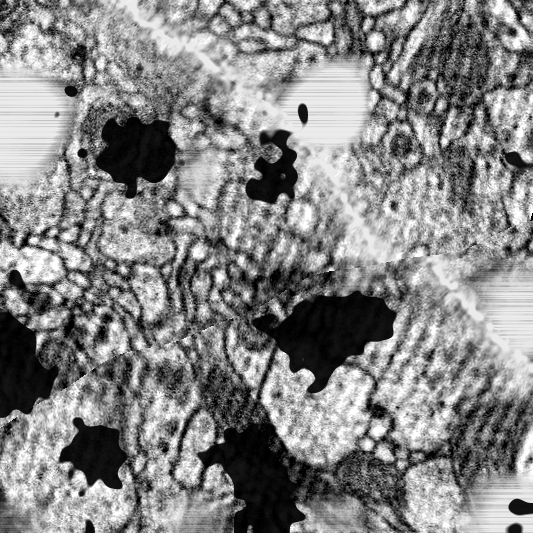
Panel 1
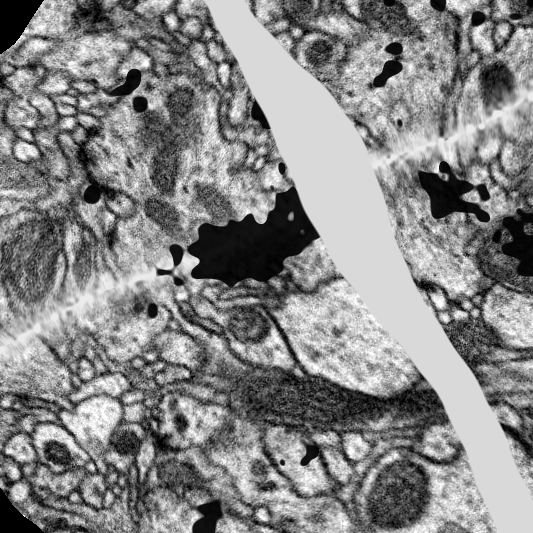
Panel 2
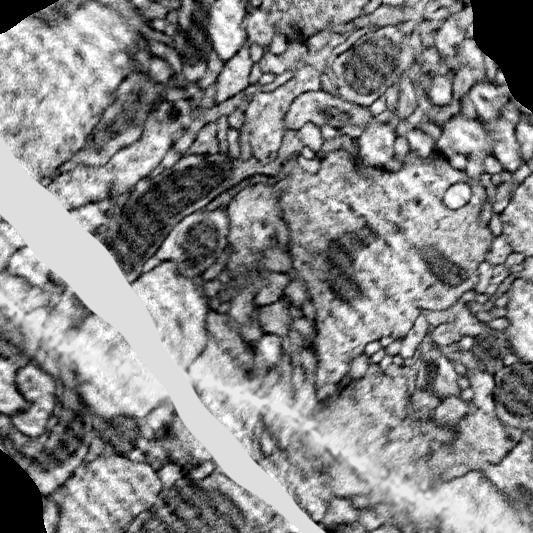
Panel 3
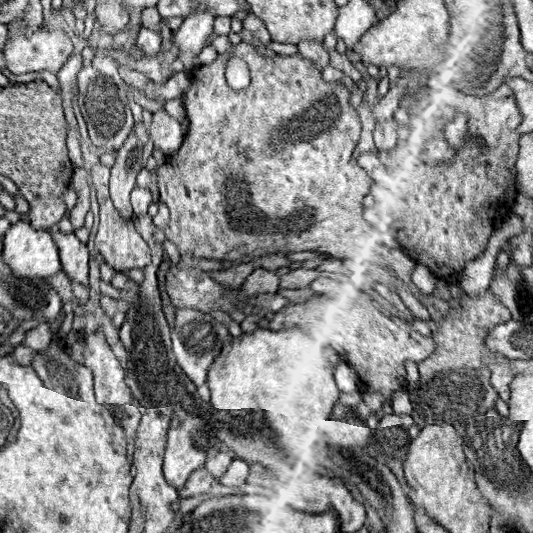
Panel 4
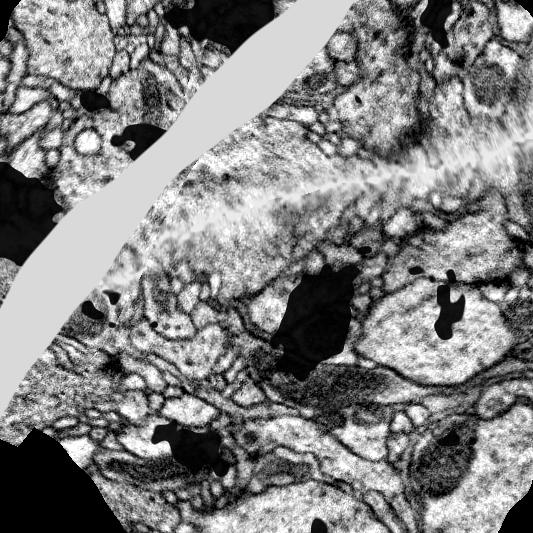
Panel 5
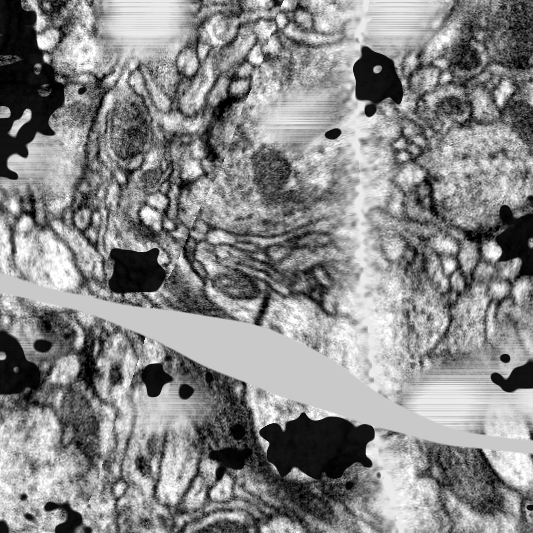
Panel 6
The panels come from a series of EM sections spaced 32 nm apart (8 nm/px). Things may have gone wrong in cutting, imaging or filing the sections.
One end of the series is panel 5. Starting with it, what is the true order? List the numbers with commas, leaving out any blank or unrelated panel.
5, 3, 4, 6, 2, 1

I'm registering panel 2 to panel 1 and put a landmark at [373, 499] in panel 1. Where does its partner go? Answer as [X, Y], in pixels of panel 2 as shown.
[487, 354]

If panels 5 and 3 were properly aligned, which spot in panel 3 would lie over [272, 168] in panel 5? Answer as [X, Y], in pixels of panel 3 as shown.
[379, 288]

